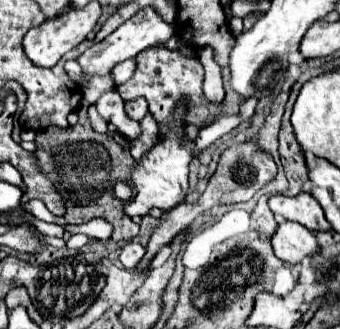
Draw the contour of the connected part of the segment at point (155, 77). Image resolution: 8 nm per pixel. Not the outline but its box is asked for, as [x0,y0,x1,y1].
[116,48,222,128]

